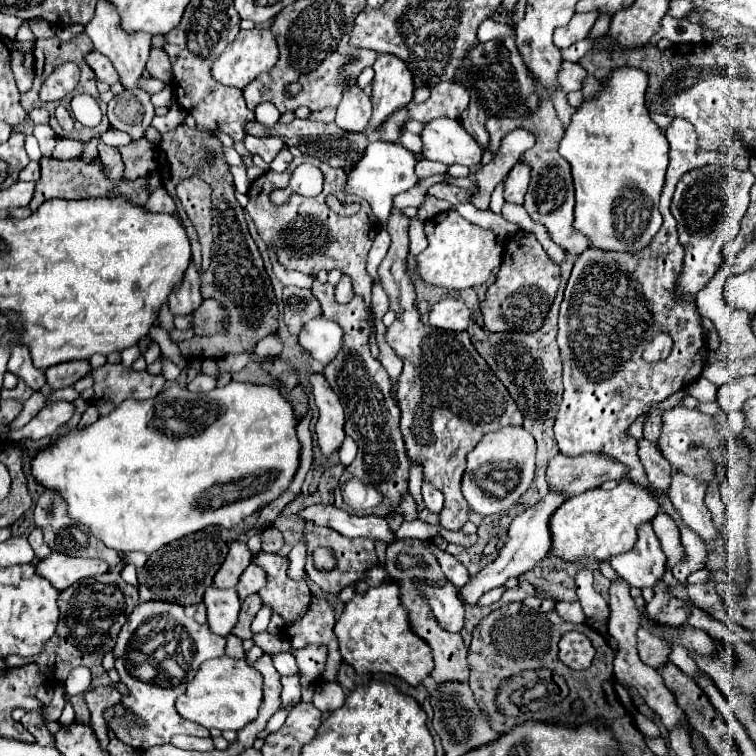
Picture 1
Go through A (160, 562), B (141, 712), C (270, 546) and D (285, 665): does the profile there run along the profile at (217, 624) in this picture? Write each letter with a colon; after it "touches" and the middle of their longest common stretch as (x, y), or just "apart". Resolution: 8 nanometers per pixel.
A: touches (204, 592)
B: touches (214, 632)
C: apart
D: apart

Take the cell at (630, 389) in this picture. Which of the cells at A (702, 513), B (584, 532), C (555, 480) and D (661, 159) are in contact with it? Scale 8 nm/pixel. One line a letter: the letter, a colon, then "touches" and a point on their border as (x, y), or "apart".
A: touches (682, 521)
B: touches (647, 491)
C: touches (599, 454)
D: touches (658, 210)

